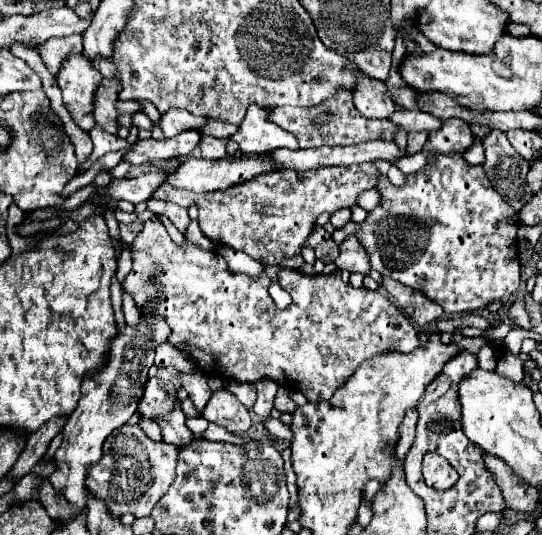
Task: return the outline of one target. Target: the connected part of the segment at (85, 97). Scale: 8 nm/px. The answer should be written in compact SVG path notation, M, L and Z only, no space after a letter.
M83 55L67 57L59 71L57 85L63 91L63 103L71 119L83 131L91 131L95 127L93 101L95 101L97 85L101 81L103 81L103 75Z

